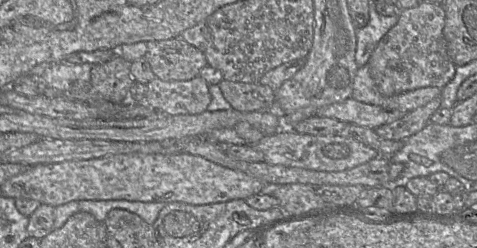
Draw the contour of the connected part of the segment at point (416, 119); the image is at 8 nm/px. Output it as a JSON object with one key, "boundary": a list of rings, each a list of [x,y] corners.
{"boundary":[[[438,96],[426,105],[407,112],[402,118],[377,127],[375,131],[385,139],[406,140],[431,121],[434,112],[440,108],[441,100],[442,96]]]}

